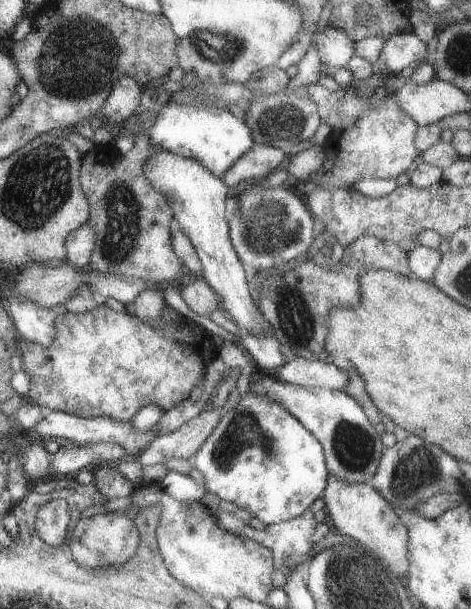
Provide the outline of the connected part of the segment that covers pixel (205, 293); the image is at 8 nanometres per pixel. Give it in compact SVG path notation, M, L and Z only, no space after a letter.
M200 277L178 289L186 306L197 315L208 317L212 311L220 310L215 291Z

